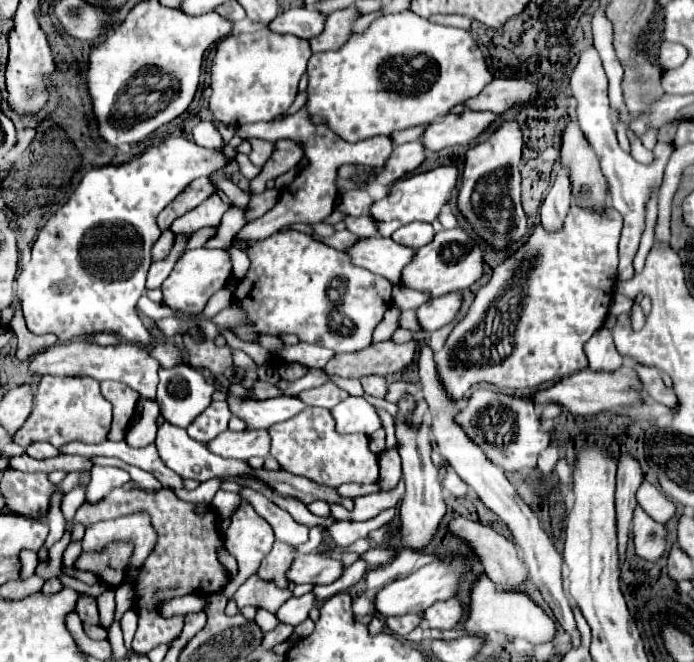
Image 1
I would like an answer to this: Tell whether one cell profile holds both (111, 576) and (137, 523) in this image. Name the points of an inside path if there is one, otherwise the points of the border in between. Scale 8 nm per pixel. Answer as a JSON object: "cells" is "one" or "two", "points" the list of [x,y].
{"cells":"two","points":[[83,551],[102,549],[104,546],[109,545],[110,542],[132,541],[135,550],[133,557],[128,560],[126,568],[128,574]]}

